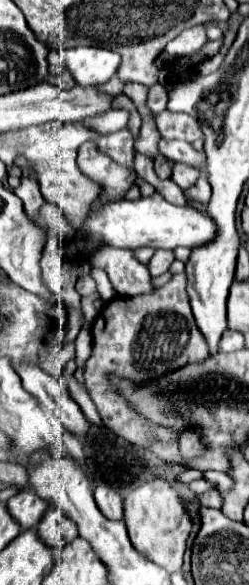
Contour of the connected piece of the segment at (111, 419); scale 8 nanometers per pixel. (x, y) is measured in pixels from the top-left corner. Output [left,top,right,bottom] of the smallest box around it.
[85,275,209,445]

